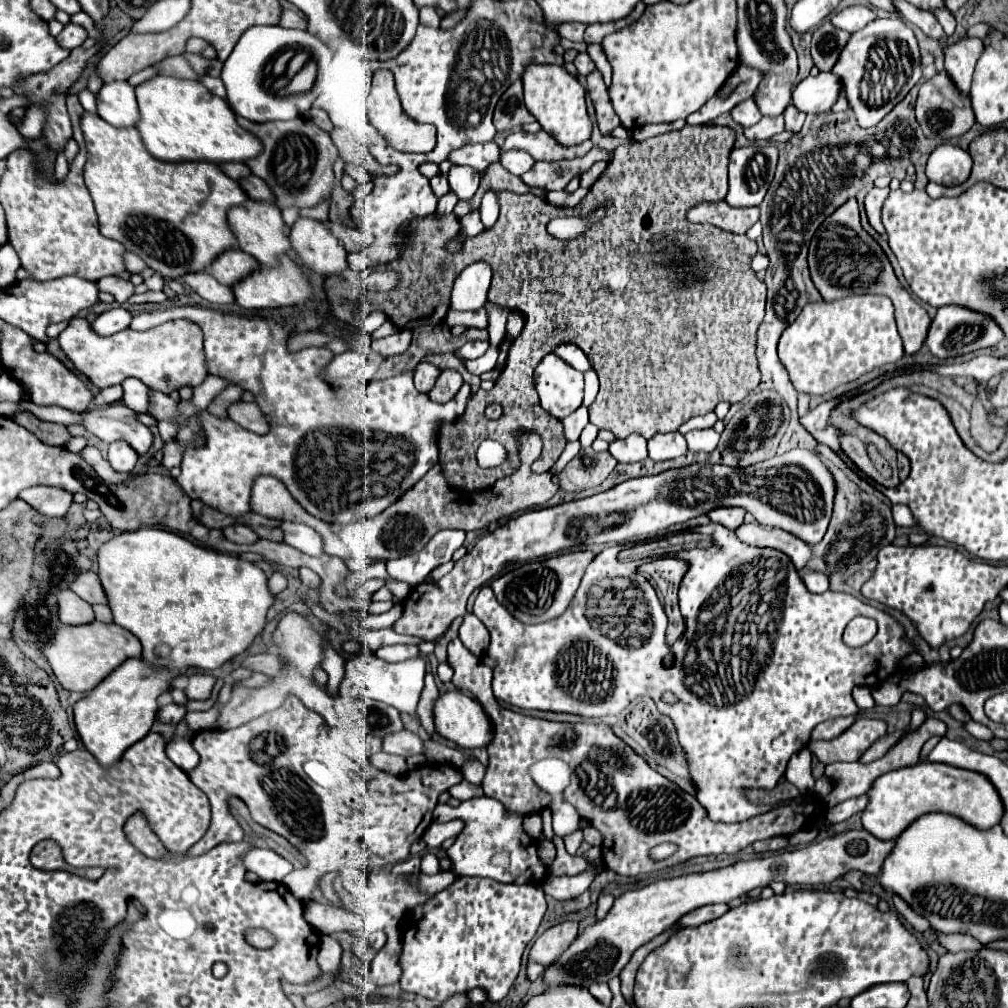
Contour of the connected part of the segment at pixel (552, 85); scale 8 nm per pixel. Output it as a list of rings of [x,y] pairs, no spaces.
[[[533,63],[523,73],[523,87],[529,113],[541,123],[543,131],[553,135],[559,143],[577,145],[591,137],[591,121],[585,109],[585,87],[565,67]]]

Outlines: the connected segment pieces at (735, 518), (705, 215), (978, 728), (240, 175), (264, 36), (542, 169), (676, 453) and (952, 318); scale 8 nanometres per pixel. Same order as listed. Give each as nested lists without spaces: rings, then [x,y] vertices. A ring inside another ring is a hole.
[[[717,507],[717,509],[711,509],[707,513],[707,517],[713,521],[713,523],[721,523],[723,527],[727,529],[737,529],[741,523],[743,523],[743,517],[745,517],[745,509],[741,507]]]
[[[703,201],[689,207],[685,215],[691,223],[713,223],[731,233],[745,233],[755,221],[759,221],[759,207],[731,207],[727,201]]]
[[[969,721],[969,723],[965,723],[965,727],[967,727],[967,731],[969,731],[973,737],[977,737],[977,739],[989,739],[989,737],[993,737],[993,733],[991,733],[985,725],[981,725],[981,723]]]
[[[225,163],[225,165],[219,165],[225,175],[233,177],[235,181],[241,181],[241,179],[247,179],[251,175],[251,169],[245,165],[245,163]]]
[[[269,25],[269,27],[249,27],[241,39],[237,41],[235,49],[231,51],[231,55],[227,57],[227,61],[223,63],[223,71],[221,71],[221,79],[225,83],[225,89],[227,89],[227,99],[229,99],[229,105],[239,113],[243,115],[245,119],[249,121],[279,121],[279,119],[293,119],[293,117],[299,117],[299,115],[305,115],[309,109],[311,109],[311,103],[313,99],[321,93],[321,83],[325,79],[325,71],[331,63],[331,49],[319,41],[315,35],[311,35],[309,31],[303,31],[303,29],[285,29],[281,25]],[[287,45],[299,45],[299,47],[305,47],[311,51],[313,59],[317,61],[317,67],[319,67],[319,77],[317,77],[317,83],[313,83],[313,87],[305,93],[293,93],[293,95],[273,95],[269,89],[263,87],[261,79],[263,79],[263,67],[265,63],[283,47]]]
[[[593,147],[585,157],[581,159],[569,159],[569,161],[555,161],[555,163],[535,163],[527,173],[521,175],[521,179],[531,187],[541,187],[547,191],[559,191],[565,189],[567,183],[577,175],[587,171],[595,161],[609,161],[611,153]]]
[[[679,431],[659,433],[649,439],[649,457],[653,461],[669,461],[687,453],[685,437]]]
[[[945,305],[945,307],[937,309],[937,315],[931,323],[929,337],[925,343],[937,359],[951,359],[951,357],[959,357],[965,353],[985,349],[985,347],[993,347],[1001,339],[1003,339],[1001,329],[997,329],[997,325],[993,321],[989,321],[989,317],[985,317],[981,313],[973,313],[969,309],[961,309],[959,305]]]

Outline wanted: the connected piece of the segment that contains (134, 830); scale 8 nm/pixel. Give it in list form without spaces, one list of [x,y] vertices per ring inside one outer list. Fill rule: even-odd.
[[[141,813],[131,815],[125,823],[125,835],[127,839],[147,857],[155,857],[155,859],[163,859],[169,857],[165,845],[155,837],[151,825],[147,823],[147,817],[143,817]]]

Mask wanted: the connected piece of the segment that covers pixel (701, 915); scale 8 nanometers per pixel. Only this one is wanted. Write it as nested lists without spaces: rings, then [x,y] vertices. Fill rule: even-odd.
[[[705,905],[705,907],[699,907],[695,909],[693,913],[687,913],[679,925],[691,925],[691,927],[697,927],[701,923],[707,923],[707,921],[713,921],[721,915],[725,915],[729,911],[729,905]]]

